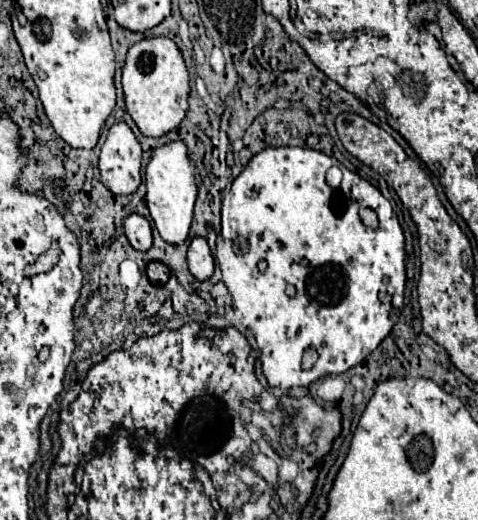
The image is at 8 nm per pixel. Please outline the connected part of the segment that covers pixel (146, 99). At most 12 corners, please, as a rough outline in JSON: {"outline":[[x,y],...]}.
{"outline":[[167,37],[123,65],[127,113],[145,137],[179,127],[189,73]]}

